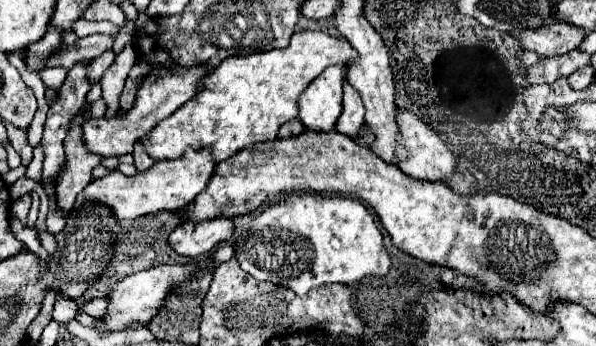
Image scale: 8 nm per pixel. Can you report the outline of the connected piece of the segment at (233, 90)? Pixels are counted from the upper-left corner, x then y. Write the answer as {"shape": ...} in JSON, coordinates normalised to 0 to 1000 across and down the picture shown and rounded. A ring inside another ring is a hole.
{"shape":[[[498,92],[488,104],[488,127],[475,145],[451,145],[451,150],[431,150],[418,162],[388,162],[378,168],[361,202],[354,202],[331,249],[327,277],[310,295],[297,324],[290,324],[284,341],[270,347],[263,364],[253,370],[237,399],[237,416],[243,422],[243,439],[260,462],[290,462],[304,457],[310,428],[320,422],[327,434],[351,428],[354,451],[361,457],[361,474],[388,457],[401,434],[424,422],[431,410],[455,410],[465,405],[465,376],[482,347],[498,341],[498,283],[502,272],[522,243],[525,225],[532,225],[549,191],[559,185],[582,185],[596,173],[599,156],[576,110],[559,110],[545,92]]]}

